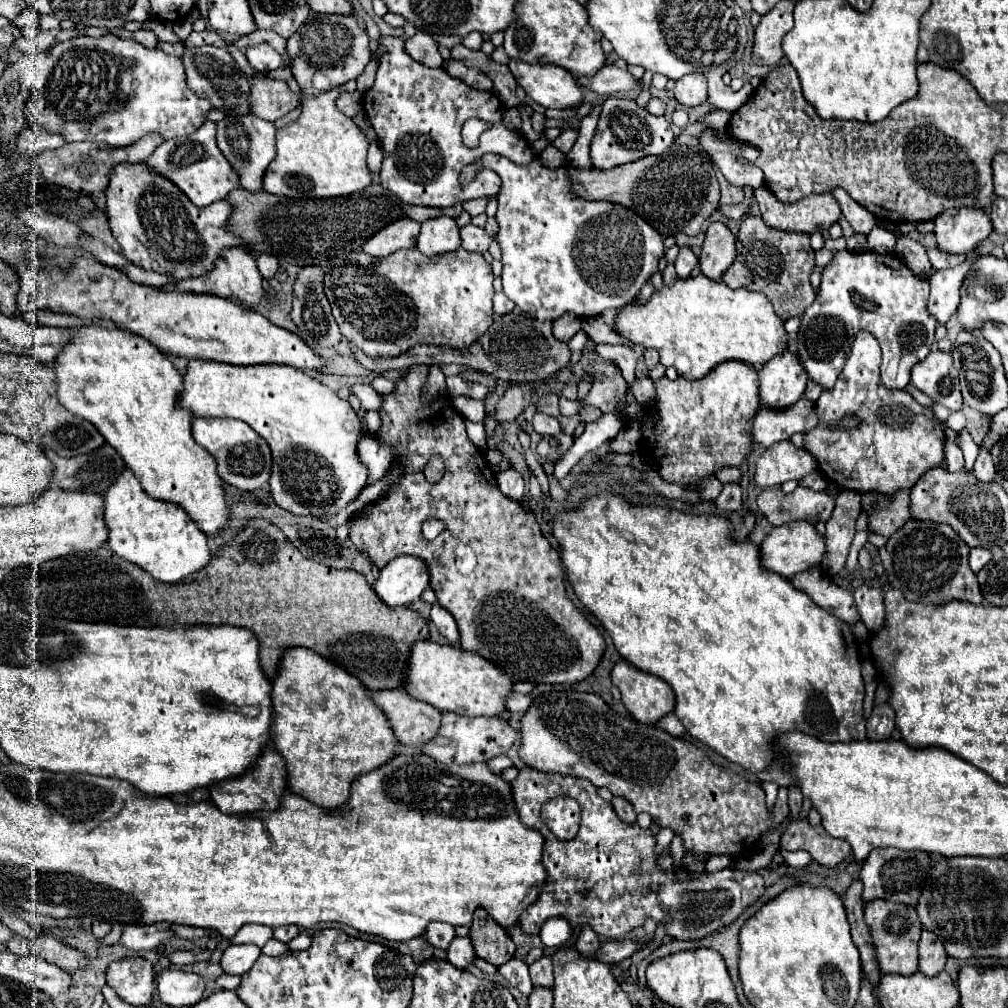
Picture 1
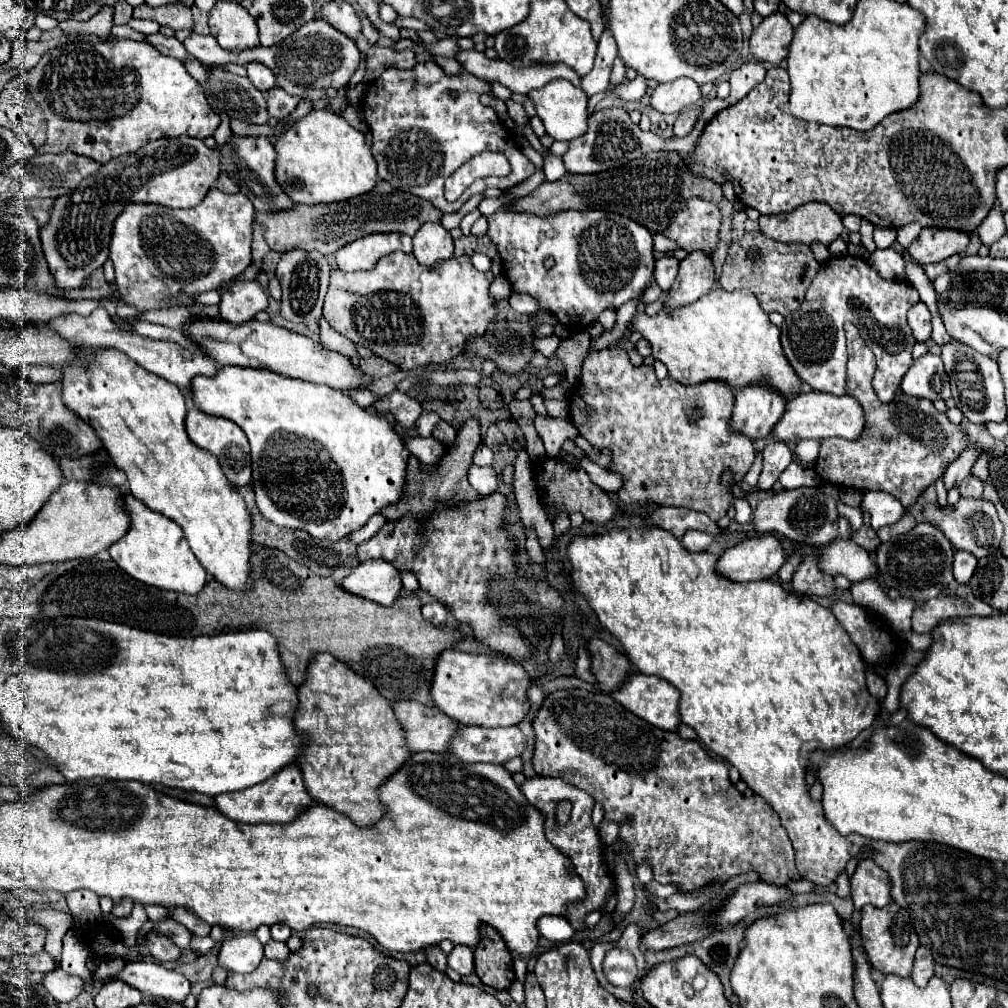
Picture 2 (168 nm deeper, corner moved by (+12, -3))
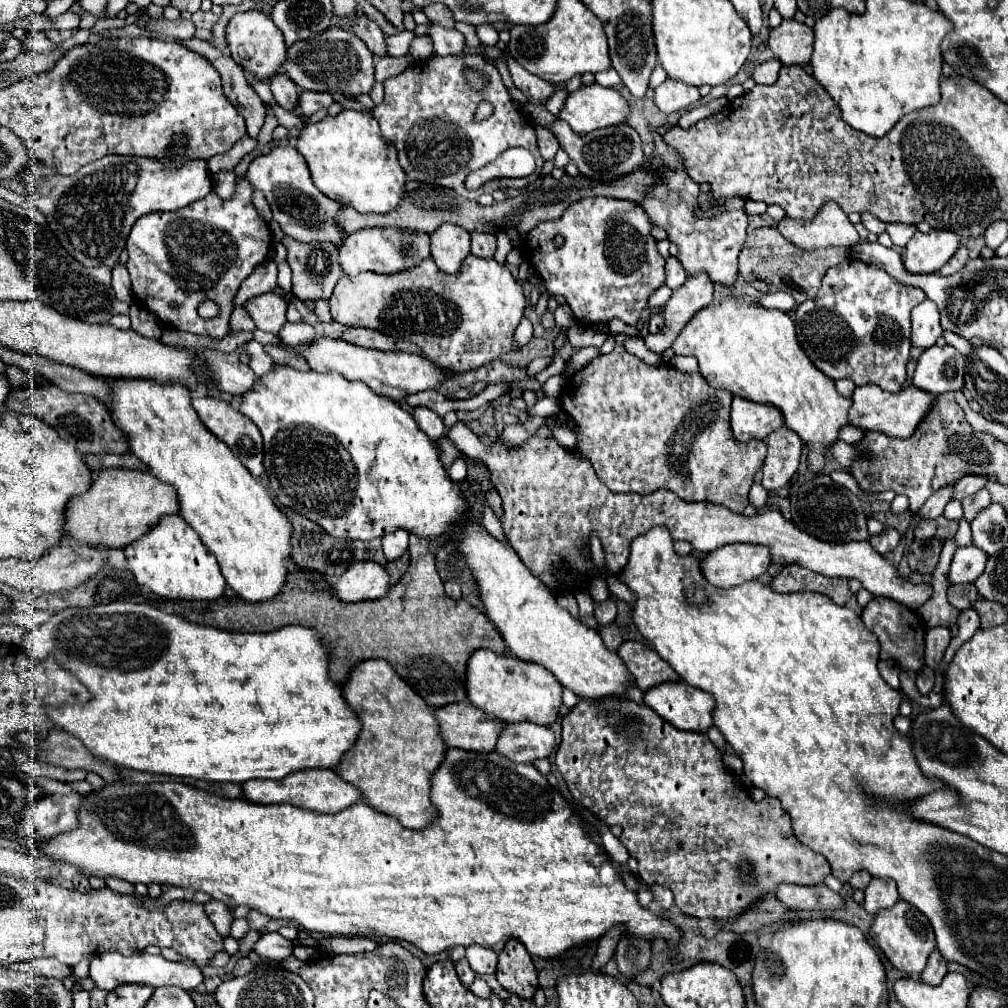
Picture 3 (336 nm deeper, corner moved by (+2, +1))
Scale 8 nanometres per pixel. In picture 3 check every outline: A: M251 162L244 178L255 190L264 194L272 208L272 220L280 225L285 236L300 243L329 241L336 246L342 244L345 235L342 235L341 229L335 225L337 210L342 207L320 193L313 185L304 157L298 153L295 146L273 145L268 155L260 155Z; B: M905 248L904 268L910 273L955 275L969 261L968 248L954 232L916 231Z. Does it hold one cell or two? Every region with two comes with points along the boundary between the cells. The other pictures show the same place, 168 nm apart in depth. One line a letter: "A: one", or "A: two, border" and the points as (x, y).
A: one
B: two, border (962, 242), (950, 257), (937, 272)

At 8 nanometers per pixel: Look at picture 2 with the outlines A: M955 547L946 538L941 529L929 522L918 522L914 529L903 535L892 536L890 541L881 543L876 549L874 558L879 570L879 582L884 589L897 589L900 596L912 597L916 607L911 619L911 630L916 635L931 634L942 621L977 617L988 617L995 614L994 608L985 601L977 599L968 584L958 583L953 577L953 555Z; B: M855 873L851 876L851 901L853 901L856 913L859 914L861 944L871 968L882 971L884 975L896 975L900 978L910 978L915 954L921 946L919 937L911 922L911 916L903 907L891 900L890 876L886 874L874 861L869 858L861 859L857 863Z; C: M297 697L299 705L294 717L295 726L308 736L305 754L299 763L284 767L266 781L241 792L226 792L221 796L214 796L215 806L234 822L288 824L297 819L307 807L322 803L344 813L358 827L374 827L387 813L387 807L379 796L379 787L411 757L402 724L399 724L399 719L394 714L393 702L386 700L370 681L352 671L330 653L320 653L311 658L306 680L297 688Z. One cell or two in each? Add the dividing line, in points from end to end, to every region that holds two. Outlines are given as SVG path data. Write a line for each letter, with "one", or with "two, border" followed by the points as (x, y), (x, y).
A: one
B: two, border (890, 899), (880, 907), (869, 903), (859, 914)
C: two, border (296, 765), (300, 767), (307, 792), (316, 802)

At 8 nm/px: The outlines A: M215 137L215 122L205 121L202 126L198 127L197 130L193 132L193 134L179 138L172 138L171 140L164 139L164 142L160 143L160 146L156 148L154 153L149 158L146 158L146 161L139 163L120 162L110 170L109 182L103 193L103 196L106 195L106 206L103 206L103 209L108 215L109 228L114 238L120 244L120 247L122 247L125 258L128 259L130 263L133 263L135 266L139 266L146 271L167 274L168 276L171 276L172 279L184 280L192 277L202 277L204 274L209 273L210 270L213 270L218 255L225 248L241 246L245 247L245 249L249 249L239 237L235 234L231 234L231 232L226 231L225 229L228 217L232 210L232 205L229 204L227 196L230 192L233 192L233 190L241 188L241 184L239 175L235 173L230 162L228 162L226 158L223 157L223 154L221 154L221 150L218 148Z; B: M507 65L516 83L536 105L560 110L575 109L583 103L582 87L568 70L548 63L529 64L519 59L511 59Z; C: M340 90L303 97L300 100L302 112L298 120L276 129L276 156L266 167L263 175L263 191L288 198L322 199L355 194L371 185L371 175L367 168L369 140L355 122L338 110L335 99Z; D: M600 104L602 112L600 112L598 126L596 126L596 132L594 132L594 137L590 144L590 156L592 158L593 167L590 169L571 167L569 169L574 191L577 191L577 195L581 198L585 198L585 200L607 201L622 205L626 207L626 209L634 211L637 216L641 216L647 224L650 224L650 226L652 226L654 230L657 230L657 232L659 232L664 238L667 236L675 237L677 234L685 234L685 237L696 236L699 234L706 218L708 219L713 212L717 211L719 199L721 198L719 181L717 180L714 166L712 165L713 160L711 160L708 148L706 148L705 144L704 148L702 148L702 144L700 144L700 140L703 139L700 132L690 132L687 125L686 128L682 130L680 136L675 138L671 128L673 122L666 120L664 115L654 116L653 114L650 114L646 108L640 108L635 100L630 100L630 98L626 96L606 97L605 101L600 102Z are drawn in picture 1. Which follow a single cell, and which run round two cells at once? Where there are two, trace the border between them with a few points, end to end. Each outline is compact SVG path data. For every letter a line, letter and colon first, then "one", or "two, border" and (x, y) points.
A: two, border (144, 162), (157, 173), (167, 177), (198, 206), (210, 205), (215, 201), (226, 199)
B: one
C: one
D: two, border (675, 138), (669, 148), (660, 154), (645, 155), (607, 169), (593, 167)

